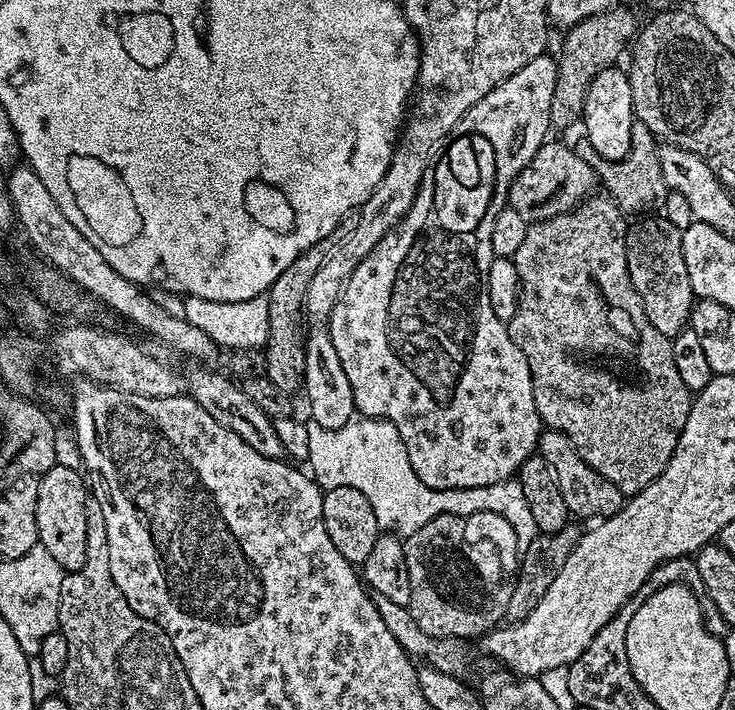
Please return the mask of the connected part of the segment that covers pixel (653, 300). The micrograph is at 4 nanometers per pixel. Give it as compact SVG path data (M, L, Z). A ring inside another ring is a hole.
M648 214L637 220L640 220L637 224L629 223L624 233L630 282L638 290L638 298L642 298L650 326L658 334L671 338L689 327L692 319L694 297L690 276L686 274L686 260L682 258L684 234L660 214Z

